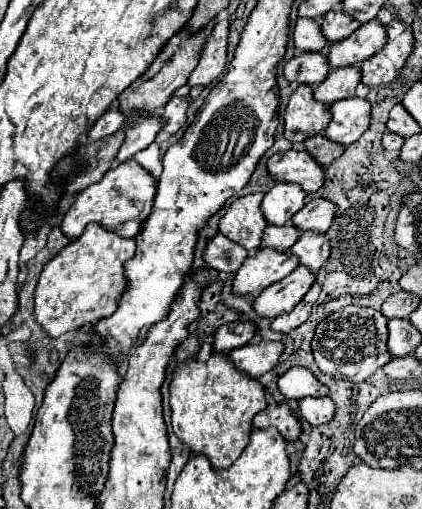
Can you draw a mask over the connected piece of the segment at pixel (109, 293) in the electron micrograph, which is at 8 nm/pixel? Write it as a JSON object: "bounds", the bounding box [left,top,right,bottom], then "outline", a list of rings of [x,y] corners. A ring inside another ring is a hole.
{"bounds":[34,225,136,339],"outline":[[[88,225],[84,235],[66,245],[52,261],[44,265],[34,291],[34,317],[52,339],[62,333],[86,327],[116,311],[124,289],[124,261],[136,251],[134,239],[124,239],[100,225]]]}

